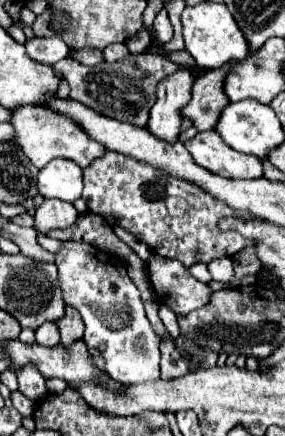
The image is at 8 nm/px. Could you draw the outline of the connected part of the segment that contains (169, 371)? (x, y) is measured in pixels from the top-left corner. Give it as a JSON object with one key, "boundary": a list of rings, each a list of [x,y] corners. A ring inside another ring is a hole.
{"boundary":[[[169,337],[167,341],[161,343],[161,379],[177,379],[187,375],[187,361],[179,355],[179,351],[173,345],[173,339]]]}

